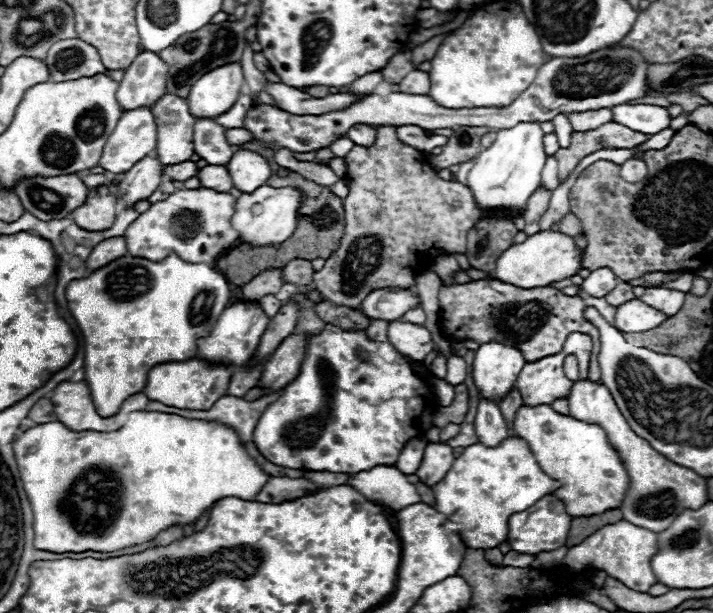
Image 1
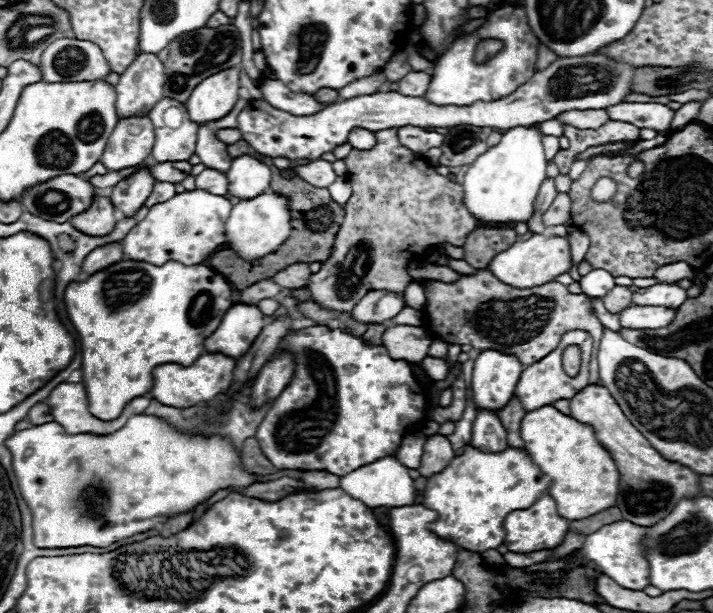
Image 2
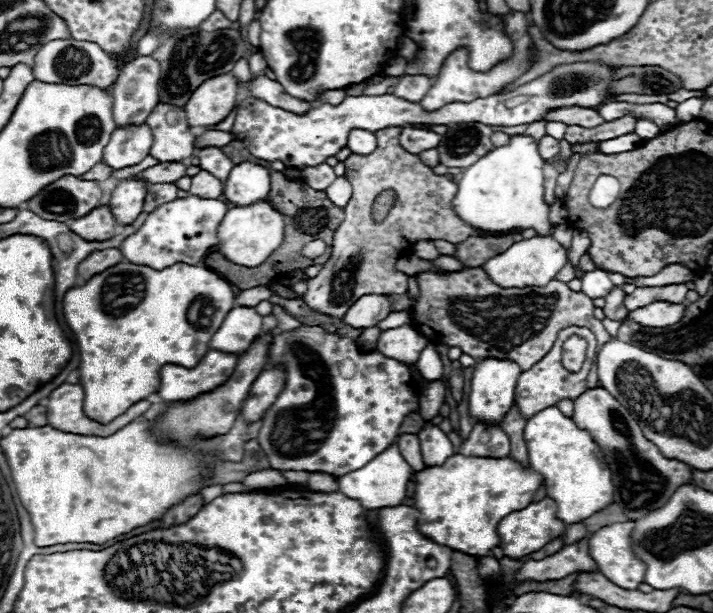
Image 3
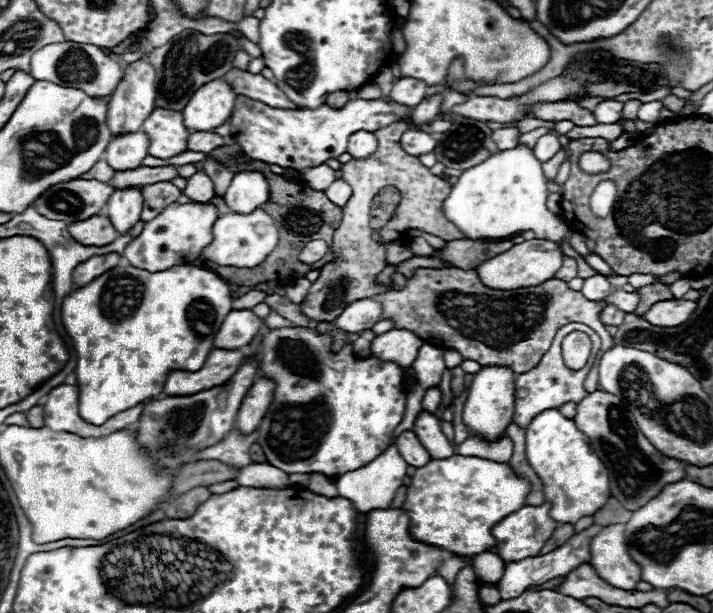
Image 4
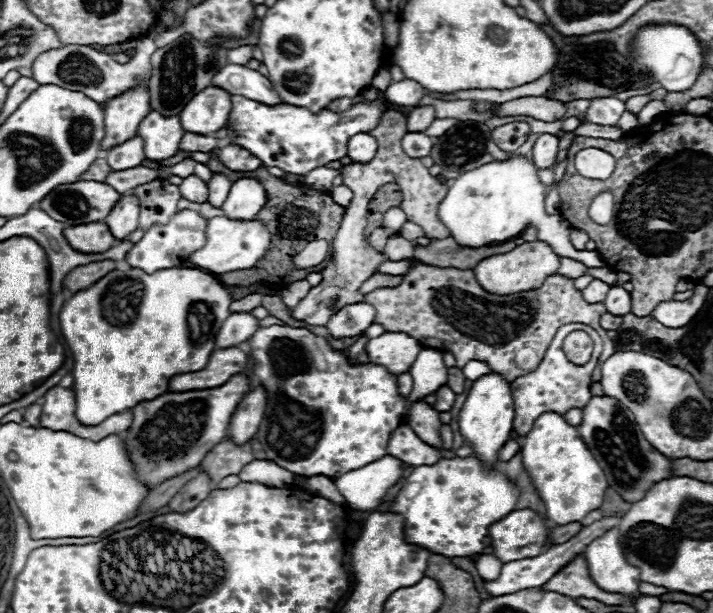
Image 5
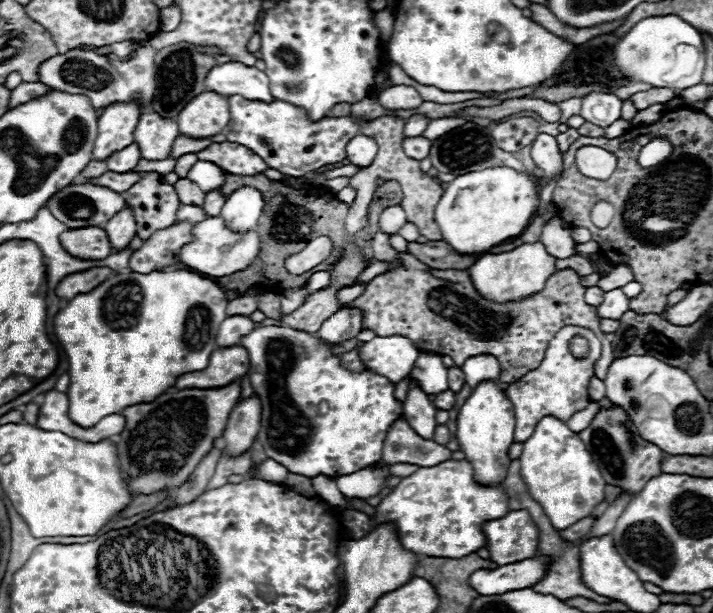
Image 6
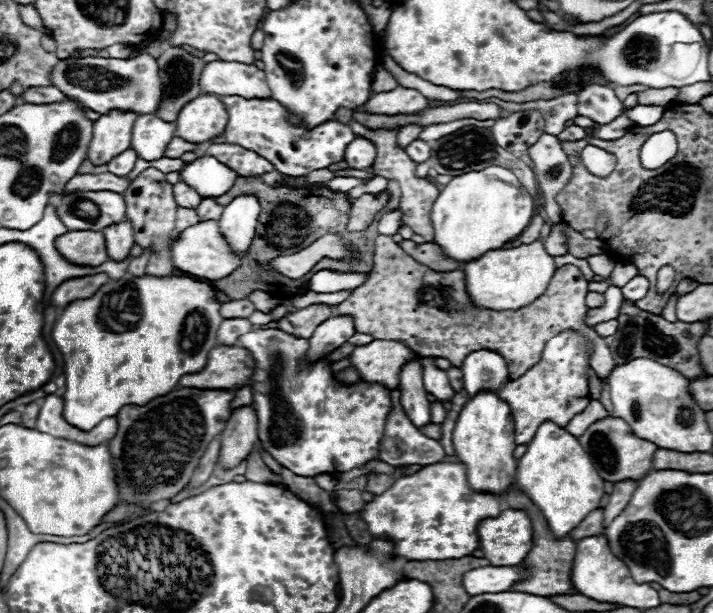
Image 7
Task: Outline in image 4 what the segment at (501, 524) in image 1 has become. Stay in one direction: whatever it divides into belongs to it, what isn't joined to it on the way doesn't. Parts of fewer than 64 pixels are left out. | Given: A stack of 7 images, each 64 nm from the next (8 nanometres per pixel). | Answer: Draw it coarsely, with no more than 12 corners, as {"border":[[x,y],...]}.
{"border":[[454,454],[414,470],[416,540],[472,556],[524,508],[508,462]]}

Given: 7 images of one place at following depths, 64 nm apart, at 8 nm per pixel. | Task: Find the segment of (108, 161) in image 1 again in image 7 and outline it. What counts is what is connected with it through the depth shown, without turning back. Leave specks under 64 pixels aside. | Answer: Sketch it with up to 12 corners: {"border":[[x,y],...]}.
{"border":[[128,148],[106,166],[116,176],[128,176],[138,160],[136,150]]}

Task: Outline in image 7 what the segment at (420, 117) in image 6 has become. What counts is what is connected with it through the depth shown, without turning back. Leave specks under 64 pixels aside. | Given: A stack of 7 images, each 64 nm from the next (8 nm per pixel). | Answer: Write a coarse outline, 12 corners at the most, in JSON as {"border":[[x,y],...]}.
{"border":[[408,124],[398,134],[398,144],[406,148],[420,136],[422,126]]}

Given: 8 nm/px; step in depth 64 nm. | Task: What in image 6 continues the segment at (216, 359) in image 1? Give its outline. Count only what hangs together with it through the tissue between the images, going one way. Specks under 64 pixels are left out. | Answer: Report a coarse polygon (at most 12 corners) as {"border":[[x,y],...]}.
{"border":[[228,316],[218,330],[216,344],[238,344],[256,328],[250,316]]}

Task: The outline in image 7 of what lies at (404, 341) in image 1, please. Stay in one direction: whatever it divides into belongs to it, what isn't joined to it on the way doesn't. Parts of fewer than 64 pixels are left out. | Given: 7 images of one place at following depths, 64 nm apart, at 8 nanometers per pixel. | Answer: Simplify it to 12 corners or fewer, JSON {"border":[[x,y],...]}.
{"border":[[372,340],[352,352],[368,382],[398,388],[416,354],[398,340]]}

